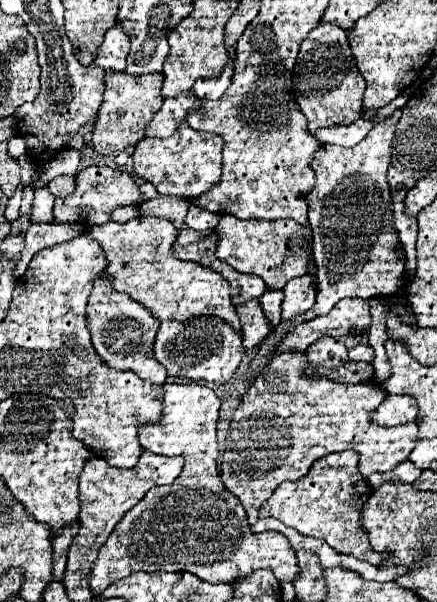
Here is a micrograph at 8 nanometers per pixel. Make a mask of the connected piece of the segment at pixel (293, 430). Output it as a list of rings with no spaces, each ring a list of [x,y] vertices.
[[[282,352],[274,354],[272,362],[256,376],[256,382],[246,390],[242,396],[240,406],[236,408],[232,416],[232,426],[228,428],[228,442],[230,450],[222,458],[222,470],[220,478],[224,486],[242,502],[248,522],[254,526],[258,520],[260,506],[268,500],[272,490],[282,482],[292,482],[302,478],[312,462],[318,458],[330,454],[330,452],[342,452],[342,450],[354,450],[360,458],[360,472],[368,478],[372,472],[390,472],[400,462],[404,462],[414,444],[418,426],[416,424],[404,424],[396,428],[384,428],[376,426],[368,420],[370,412],[384,400],[386,392],[380,390],[376,384],[338,384],[326,378],[304,378],[302,366],[306,362],[306,354],[302,352]]]

